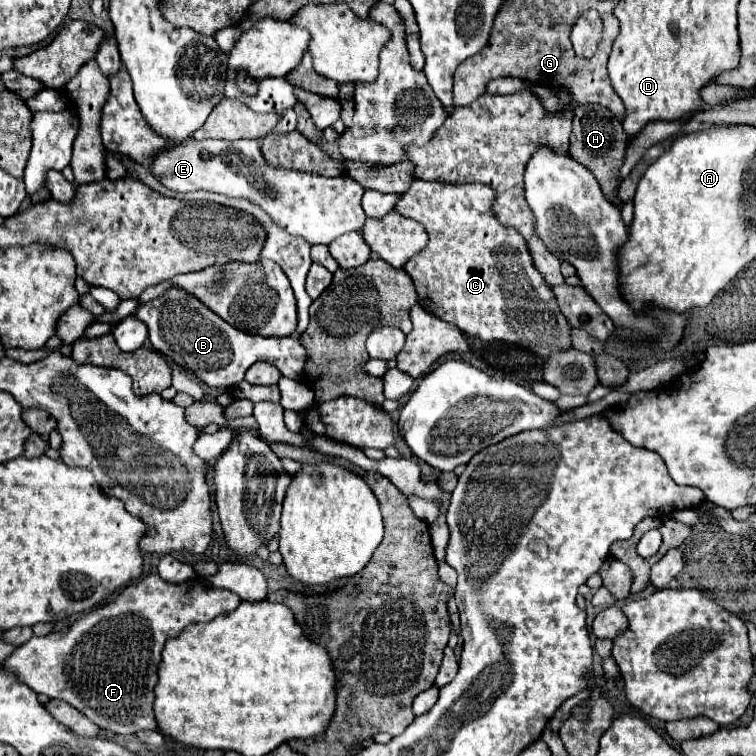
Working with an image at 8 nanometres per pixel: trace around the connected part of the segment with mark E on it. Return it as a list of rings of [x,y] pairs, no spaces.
[[[236,139],[236,141],[186,141],[178,147],[162,149],[150,169],[154,177],[172,191],[212,191],[226,197],[246,199],[266,211],[278,227],[290,235],[306,239],[310,245],[330,245],[344,233],[360,231],[366,213],[362,209],[364,187],[350,175],[326,177],[310,171],[286,171],[286,167],[270,167],[262,159],[258,141]]]

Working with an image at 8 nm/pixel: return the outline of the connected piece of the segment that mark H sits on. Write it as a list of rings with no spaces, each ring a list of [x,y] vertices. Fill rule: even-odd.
[[[602,105],[574,107],[574,129],[572,129],[572,137],[570,137],[570,155],[578,163],[582,163],[588,171],[594,173],[594,177],[598,179],[598,183],[602,187],[602,193],[618,209],[622,207],[622,201],[618,197],[618,187],[622,183],[620,167],[624,163],[626,145],[628,145],[628,135],[622,127],[622,121],[616,119],[606,107],[602,107]]]

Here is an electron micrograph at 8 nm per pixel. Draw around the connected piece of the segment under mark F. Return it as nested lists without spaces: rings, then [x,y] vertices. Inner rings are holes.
[[[148,575],[142,581],[132,583],[122,593],[114,597],[104,607],[84,613],[72,627],[52,631],[46,637],[32,637],[28,643],[20,645],[8,659],[4,659],[4,671],[14,675],[20,683],[28,685],[36,693],[62,699],[90,717],[100,729],[108,729],[120,735],[134,735],[138,731],[158,731],[158,721],[154,719],[154,687],[158,681],[158,667],[162,663],[160,653],[170,637],[178,637],[186,627],[196,623],[208,623],[220,613],[234,611],[240,605],[238,595],[226,589],[210,589],[202,579],[194,579],[180,585],[170,585],[160,579],[160,575]]]

